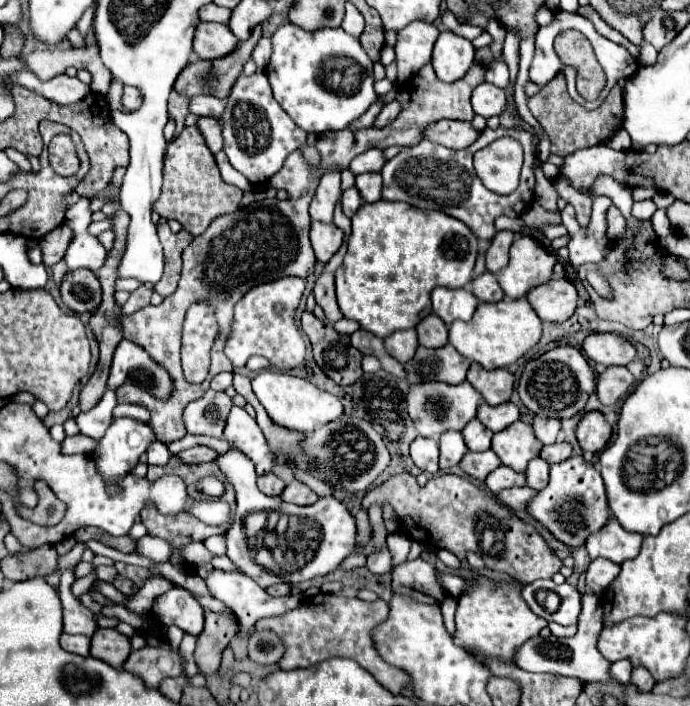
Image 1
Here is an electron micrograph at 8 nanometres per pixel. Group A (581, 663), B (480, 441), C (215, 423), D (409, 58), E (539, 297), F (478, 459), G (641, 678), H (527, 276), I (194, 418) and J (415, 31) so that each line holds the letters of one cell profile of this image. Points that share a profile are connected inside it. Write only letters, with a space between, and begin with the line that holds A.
A
B
C I
D J
E
F
G
H

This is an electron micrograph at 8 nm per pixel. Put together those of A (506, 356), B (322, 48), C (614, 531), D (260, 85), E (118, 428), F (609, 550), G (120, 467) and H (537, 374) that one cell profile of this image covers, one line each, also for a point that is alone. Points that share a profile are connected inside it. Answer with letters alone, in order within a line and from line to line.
A
B
C F
D
E G
H

